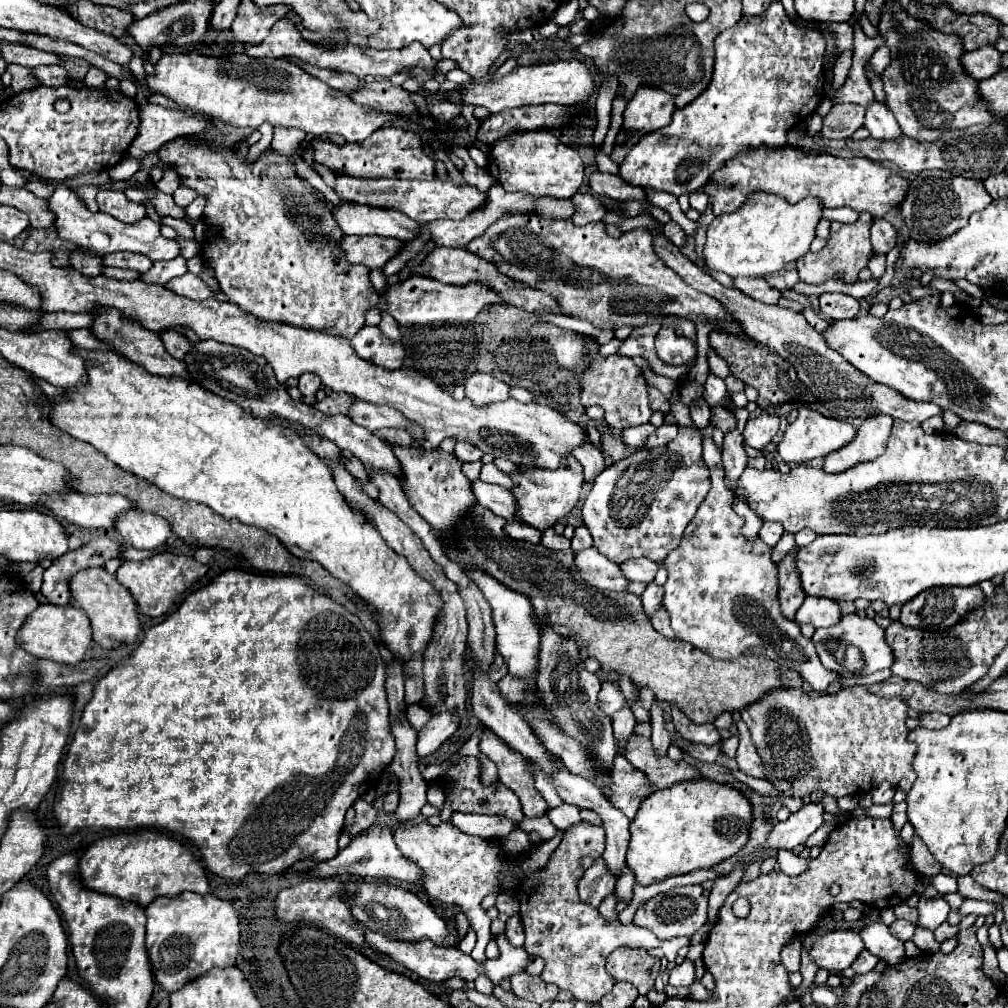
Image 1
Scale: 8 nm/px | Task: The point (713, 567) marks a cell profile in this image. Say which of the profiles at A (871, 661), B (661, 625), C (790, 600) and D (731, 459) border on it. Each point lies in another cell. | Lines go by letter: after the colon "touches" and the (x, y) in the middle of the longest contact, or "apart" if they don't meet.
A: touches (822, 662)
B: touches (669, 619)
C: touches (778, 597)
D: touches (723, 475)

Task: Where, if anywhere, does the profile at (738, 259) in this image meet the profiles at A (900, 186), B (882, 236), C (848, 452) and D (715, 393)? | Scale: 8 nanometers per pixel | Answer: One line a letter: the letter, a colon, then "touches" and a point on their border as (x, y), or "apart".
A: touches (773, 193)
B: apart
C: apart
D: apart

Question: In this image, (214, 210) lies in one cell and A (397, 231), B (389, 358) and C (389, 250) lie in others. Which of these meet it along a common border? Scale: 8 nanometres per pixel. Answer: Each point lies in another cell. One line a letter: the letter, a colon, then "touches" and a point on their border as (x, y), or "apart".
A: touches (335, 220)
B: touches (358, 332)
C: touches (350, 260)

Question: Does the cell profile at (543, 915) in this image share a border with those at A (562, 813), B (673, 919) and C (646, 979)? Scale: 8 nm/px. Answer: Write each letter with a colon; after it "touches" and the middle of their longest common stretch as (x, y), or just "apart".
A: touches (571, 825)
B: touches (659, 937)
C: touches (617, 949)

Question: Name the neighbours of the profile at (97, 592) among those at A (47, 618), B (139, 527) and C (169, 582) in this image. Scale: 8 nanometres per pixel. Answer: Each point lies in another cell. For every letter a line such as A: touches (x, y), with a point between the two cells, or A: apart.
A: touches (88, 619)
B: apart
C: touches (128, 591)

